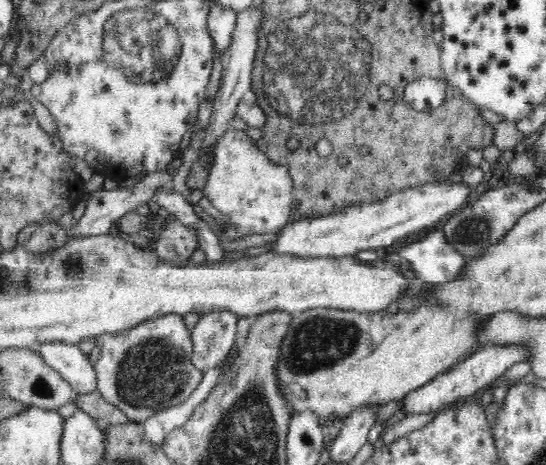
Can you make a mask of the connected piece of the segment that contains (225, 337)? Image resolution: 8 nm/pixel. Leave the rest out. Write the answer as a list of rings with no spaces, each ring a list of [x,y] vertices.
[[[229,311],[208,313],[190,328],[191,361],[200,371],[219,365],[231,352],[236,340],[237,314]]]

